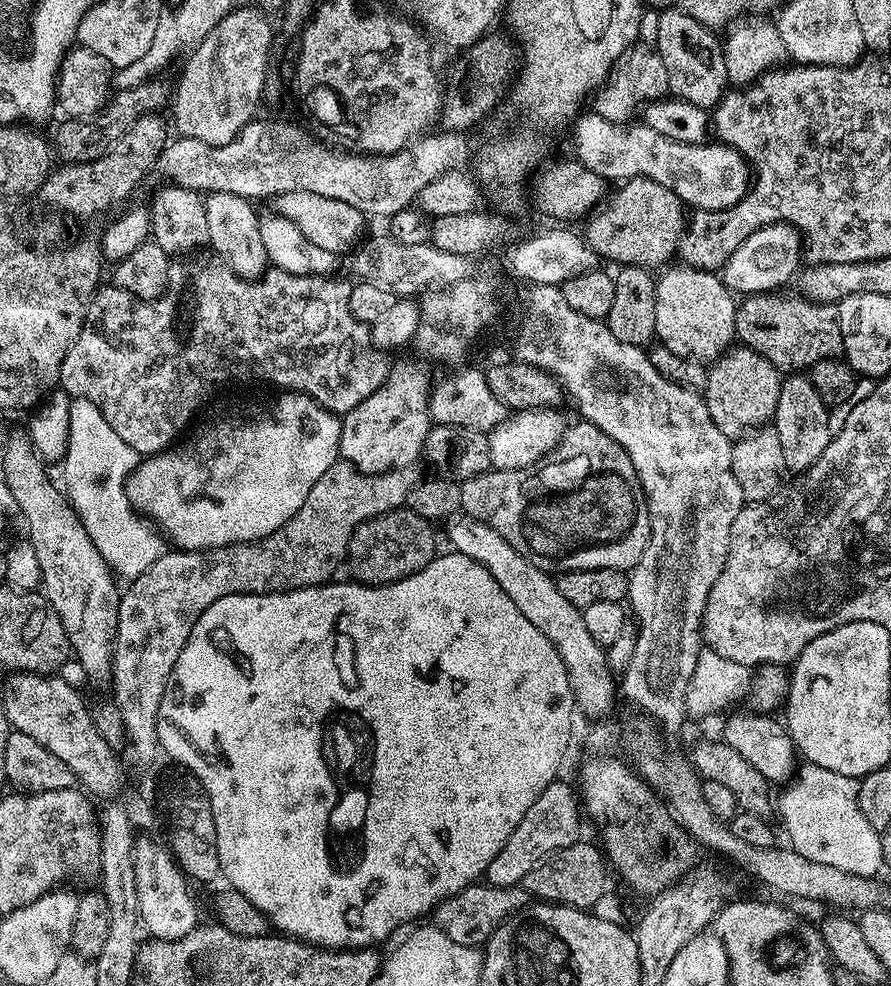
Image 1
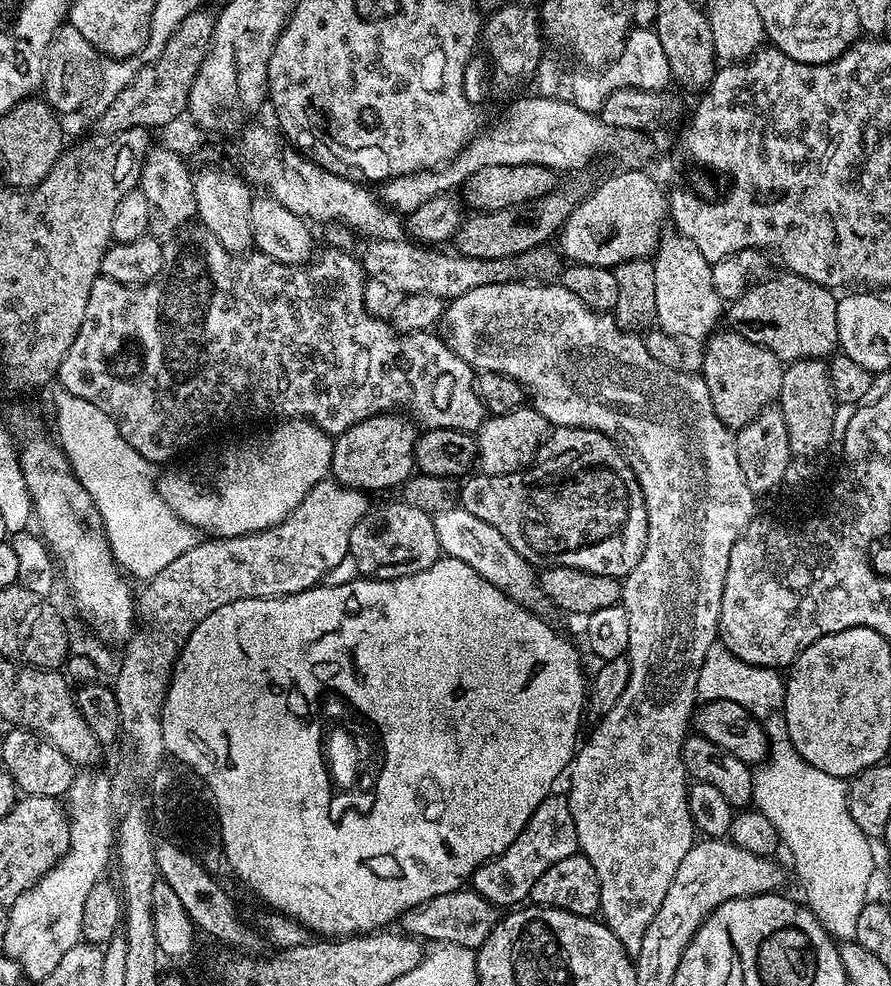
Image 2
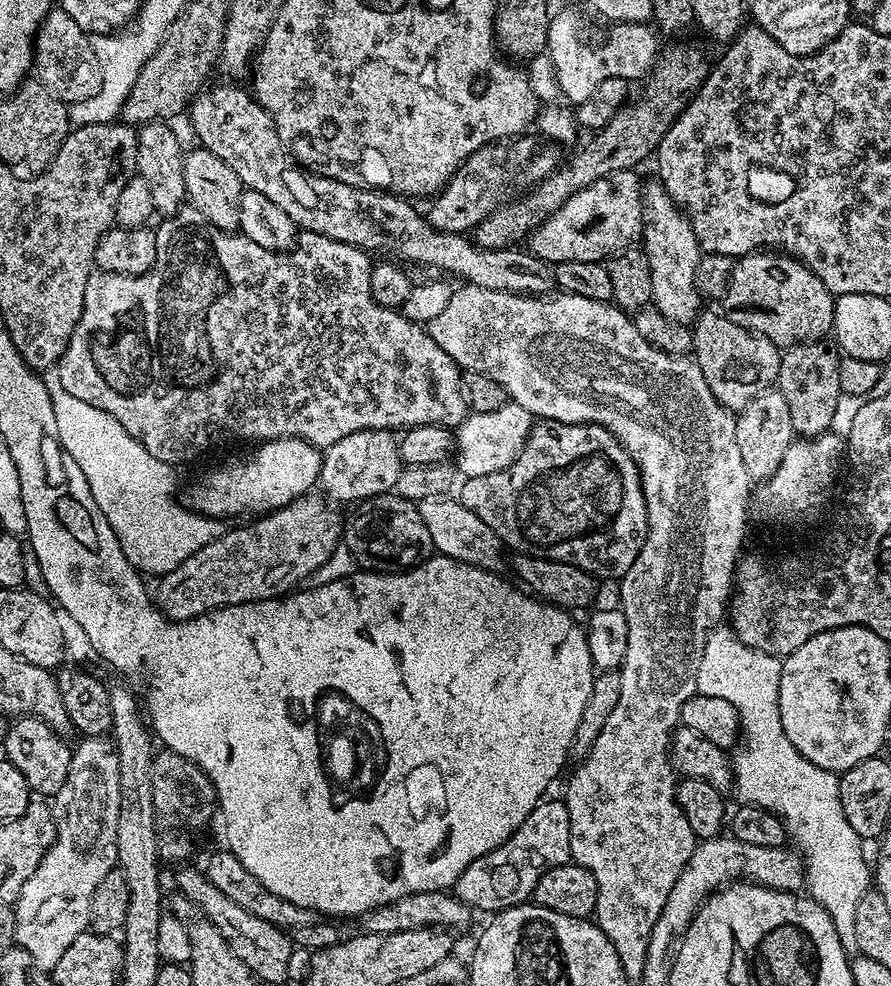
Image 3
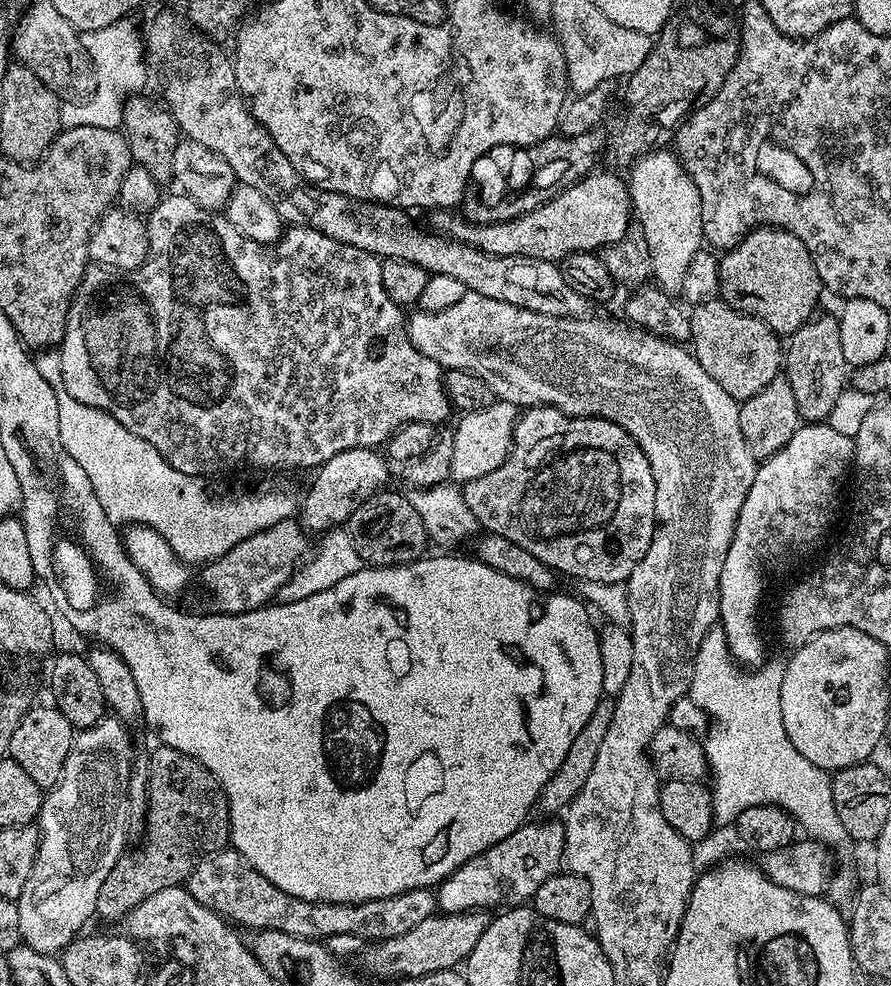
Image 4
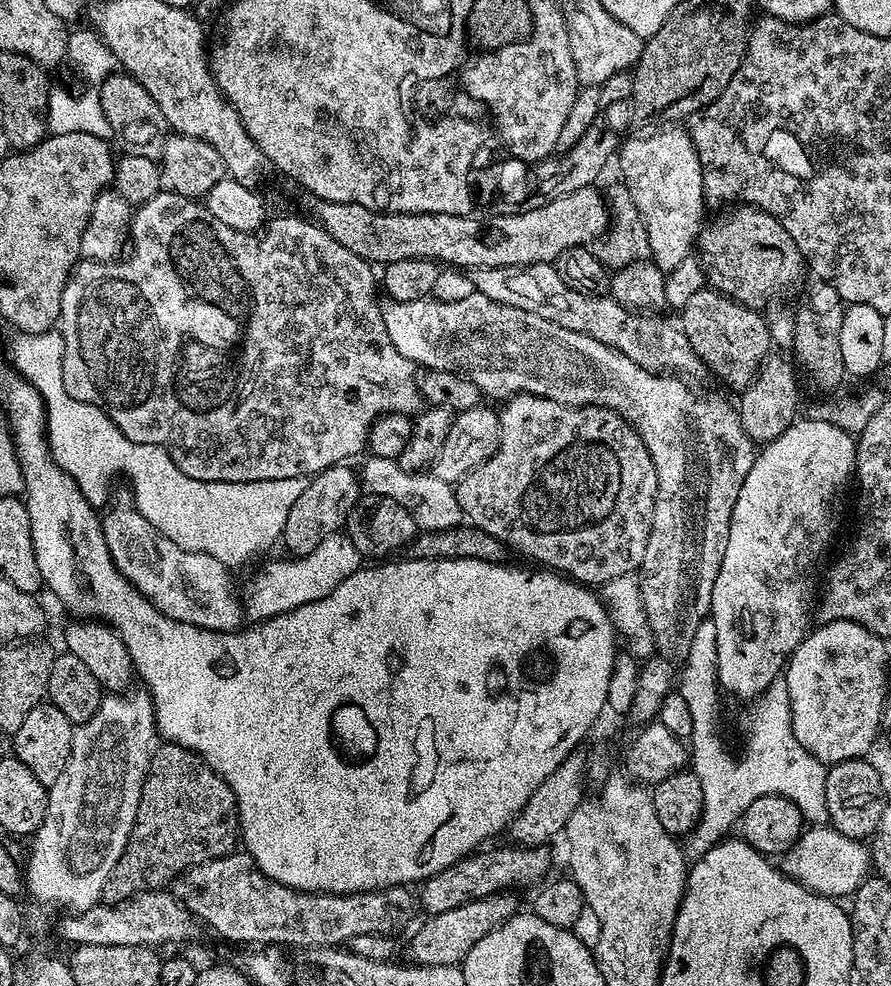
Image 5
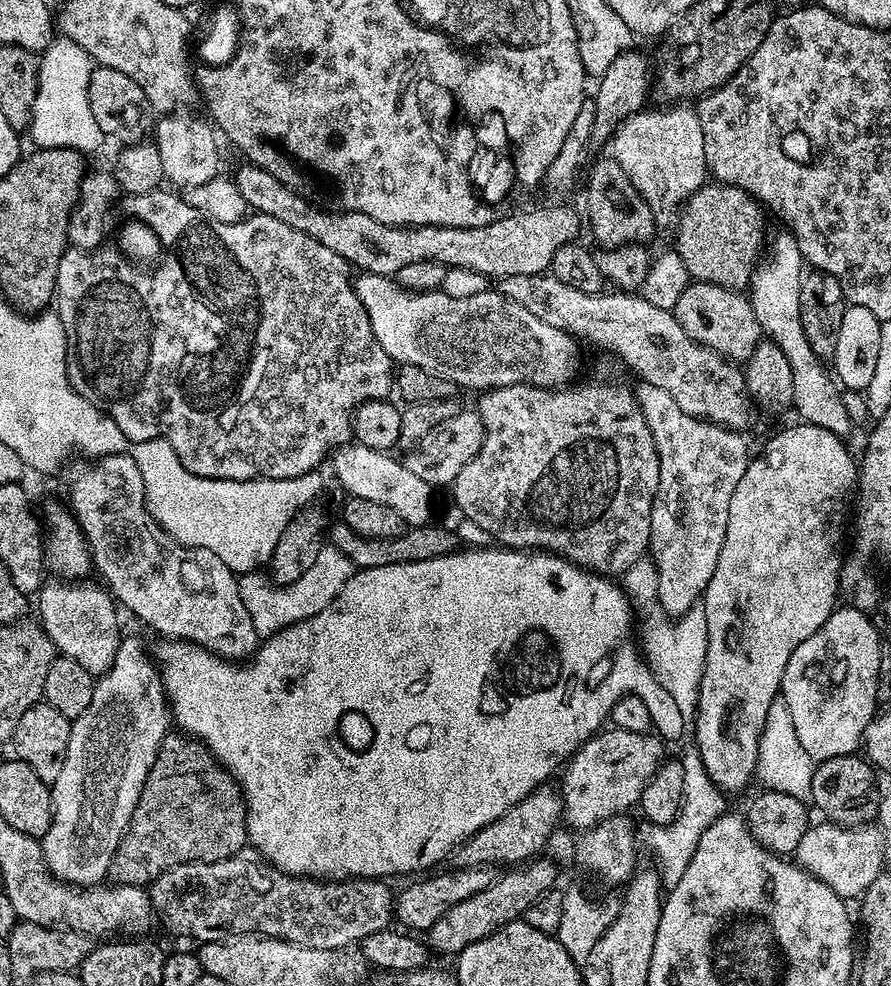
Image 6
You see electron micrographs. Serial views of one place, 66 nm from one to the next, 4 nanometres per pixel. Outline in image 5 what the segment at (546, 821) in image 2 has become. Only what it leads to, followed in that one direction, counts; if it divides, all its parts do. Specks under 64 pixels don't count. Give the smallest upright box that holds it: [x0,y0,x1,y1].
[419,846,549,916]

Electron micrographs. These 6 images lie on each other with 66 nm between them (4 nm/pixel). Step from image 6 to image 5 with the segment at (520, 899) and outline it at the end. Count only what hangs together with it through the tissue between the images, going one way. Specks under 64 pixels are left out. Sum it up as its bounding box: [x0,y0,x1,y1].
[407,892,518,966]

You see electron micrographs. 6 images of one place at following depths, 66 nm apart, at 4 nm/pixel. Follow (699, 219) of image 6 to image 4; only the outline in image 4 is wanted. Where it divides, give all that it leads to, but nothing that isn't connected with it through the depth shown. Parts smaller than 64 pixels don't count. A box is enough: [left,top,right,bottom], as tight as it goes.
[719,226,822,338]

